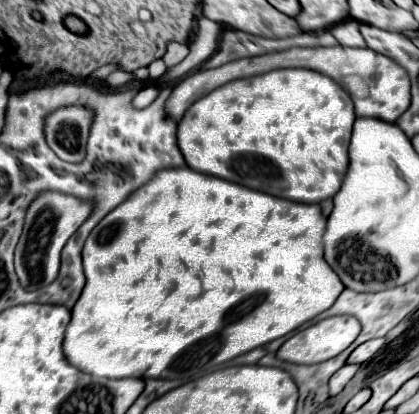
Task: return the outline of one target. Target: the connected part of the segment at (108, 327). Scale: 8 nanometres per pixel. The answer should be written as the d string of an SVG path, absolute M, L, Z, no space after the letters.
M187 166L159 170L145 186L135 190L89 234L83 248L83 268L87 284L77 300L77 306L73 306L71 310L71 322L65 332L63 354L71 366L103 378L201 378L215 370L219 364L297 330L301 324L313 320L329 306L333 306L345 286L323 258L323 234L325 218L319 204L281 200L215 176L199 174Z

